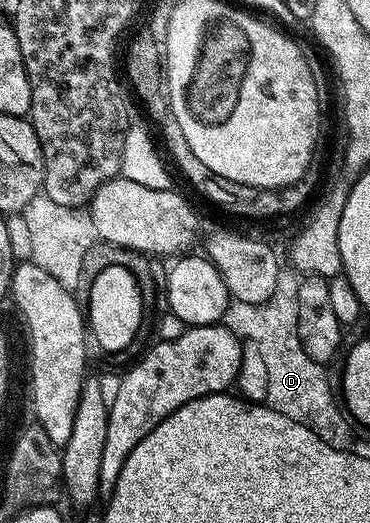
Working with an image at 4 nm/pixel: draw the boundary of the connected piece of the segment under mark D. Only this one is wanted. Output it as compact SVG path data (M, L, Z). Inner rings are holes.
M282 271L281 277L277 279L275 294L271 294L271 298L267 302L244 309L246 318L253 324L243 325L242 328L239 328L239 332L246 341L252 342L259 348L267 364L266 401L268 407L307 426L319 439L327 442L327 446L347 452L350 451L352 444L349 443L353 440L352 434L349 433L350 421L335 395L334 385L332 388L328 378L321 373L322 365L318 361L312 360L307 354L307 350L303 350L301 339L297 333L298 283L298 277L292 271Z

